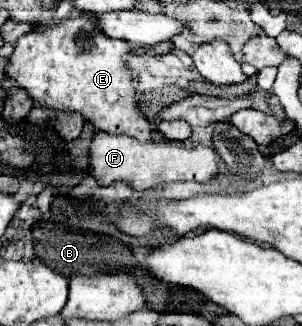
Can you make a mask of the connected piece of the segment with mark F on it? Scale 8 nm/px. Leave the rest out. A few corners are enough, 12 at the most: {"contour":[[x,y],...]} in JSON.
{"contour":[[95,133],[89,173],[137,191],[205,183],[217,153],[177,141]]}

